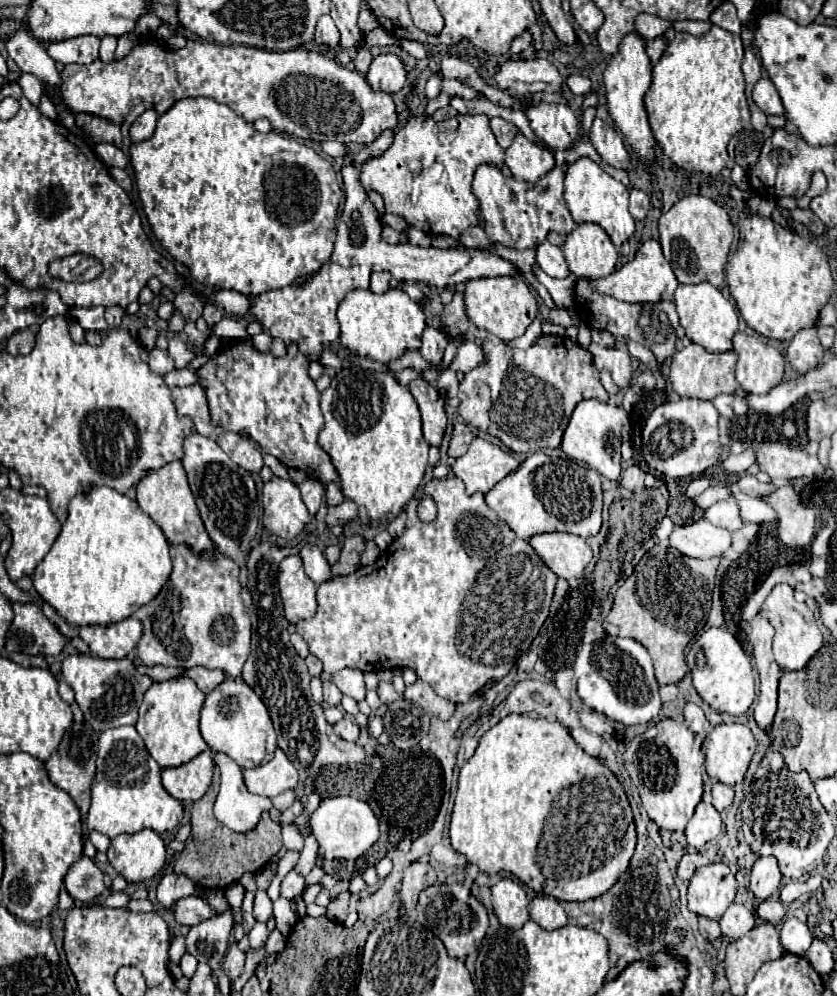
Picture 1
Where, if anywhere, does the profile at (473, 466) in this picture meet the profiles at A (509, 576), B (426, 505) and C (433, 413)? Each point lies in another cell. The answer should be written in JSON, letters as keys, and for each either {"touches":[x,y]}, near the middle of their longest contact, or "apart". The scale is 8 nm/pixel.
{"A":{"touches":[465,486]},"B":"apart","C":"apart"}

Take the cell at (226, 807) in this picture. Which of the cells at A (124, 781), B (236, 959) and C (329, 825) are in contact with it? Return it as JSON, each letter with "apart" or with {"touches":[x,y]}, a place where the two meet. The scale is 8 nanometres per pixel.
{"A":"apart","B":"apart","C":"apart"}

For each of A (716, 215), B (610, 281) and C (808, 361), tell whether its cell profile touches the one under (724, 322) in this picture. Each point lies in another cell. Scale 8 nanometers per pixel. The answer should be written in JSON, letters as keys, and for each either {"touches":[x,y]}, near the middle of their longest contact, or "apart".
{"A":{"touches":[702,282]},"B":{"touches":[674,292]},"C":"apart"}

